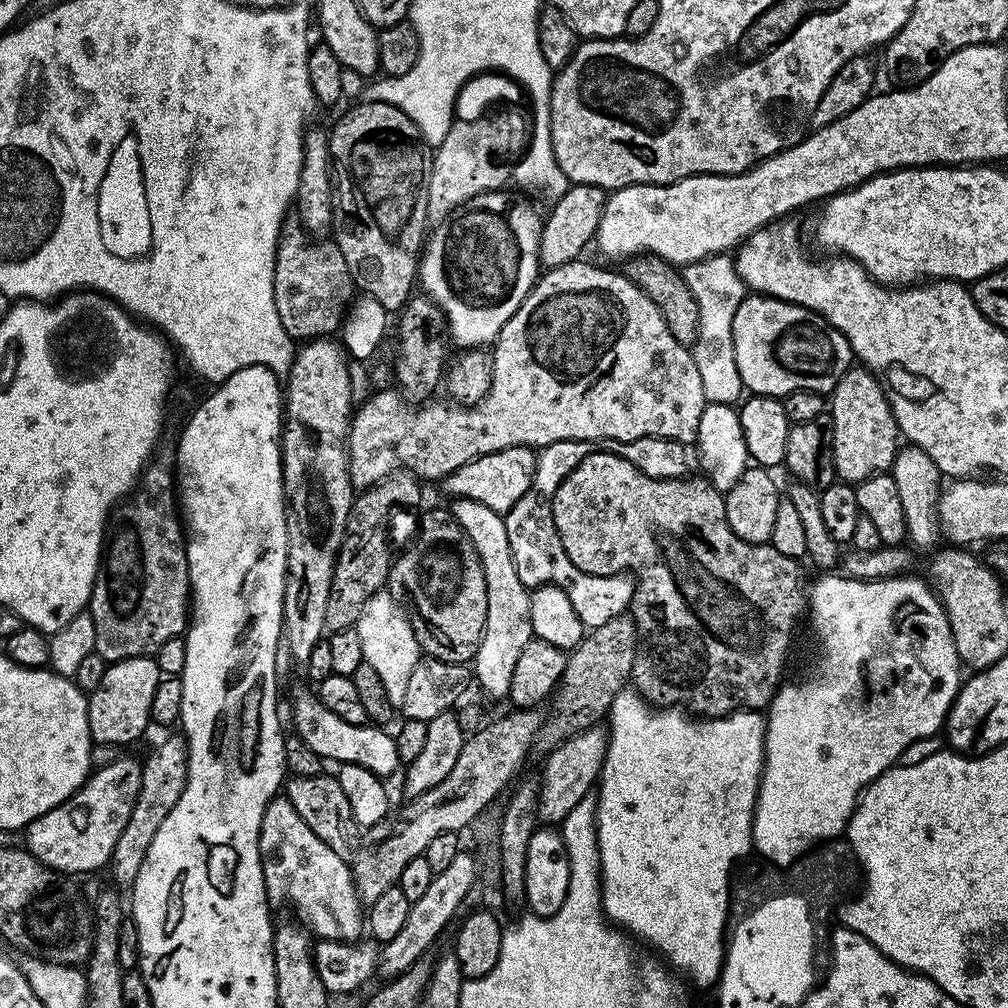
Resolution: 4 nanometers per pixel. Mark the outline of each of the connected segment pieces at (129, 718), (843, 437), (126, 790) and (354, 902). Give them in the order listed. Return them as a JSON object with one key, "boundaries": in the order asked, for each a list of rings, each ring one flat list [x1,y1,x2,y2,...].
{"boundaries":[[[152,656,126,658,109,663,98,688,88,696,88,729,100,744,132,744,152,724,150,701,162,679,160,667]],[[853,366,830,393,832,418,832,453,837,477,845,484,860,484,871,476,883,476,896,461,902,444,900,427,892,413,888,393,873,372]],[[128,756,101,768,99,765,69,800,27,824,27,851,38,862,61,874,96,872,103,864,105,867,111,861,114,846,118,846,122,830,126,830,126,822,130,822,134,802,138,802,138,790,142,790,140,766,139,759,131,760]],[[278,794,266,806,260,831,260,857,269,905,288,903,296,911,295,919,321,940,356,942,365,935,366,912,356,892,349,861,338,858,302,822,302,814,294,810,287,795]]]}

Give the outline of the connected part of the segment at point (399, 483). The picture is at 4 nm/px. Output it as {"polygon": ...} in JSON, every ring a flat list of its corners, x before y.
{"polygon":[[407,470,391,472,371,488,365,488,352,501,350,518,346,522,348,535,344,537,336,559,332,579,332,593,326,610,325,625,332,632,355,625,366,602,388,583,388,569,392,566,394,552,388,549,388,519,395,504,416,504,420,500,421,481]]}

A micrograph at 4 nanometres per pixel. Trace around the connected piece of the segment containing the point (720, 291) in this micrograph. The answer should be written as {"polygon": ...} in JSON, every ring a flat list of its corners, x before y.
{"polygon":[[726,254,685,265,682,271,684,281,698,302,699,336,692,353,702,377,704,399,711,404,735,405,741,399,744,387,734,360,733,322,735,311,745,298,746,285,737,273,735,261]]}

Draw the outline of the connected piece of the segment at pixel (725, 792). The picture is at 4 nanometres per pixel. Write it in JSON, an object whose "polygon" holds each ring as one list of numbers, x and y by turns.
{"polygon":[[625,686,617,697,614,698,613,704,609,707,606,724,608,729,608,749,606,750,606,758,604,759,604,768,600,772,598,781,598,793,595,797,596,801,596,845,600,851,600,902,604,910,605,917,613,925,619,926,625,933,631,934,637,941,645,940,648,944,656,944,656,948,669,960,667,963,673,969,681,968,684,972,689,972,698,983,702,986,712,986,712,976,716,976,716,964,720,964,720,920,724,920,724,872,728,872,728,860,732,860,732,856,737,856,741,861,748,856,744,848,748,848,748,812,756,809,756,795,760,789,760,773,764,770,764,725,765,717,756,710,741,710,732,713,730,716,722,716,719,718,704,718,700,724,692,724,693,717,685,714,683,711,674,708,662,708,657,710,648,701,644,700,639,693,631,687]]}

